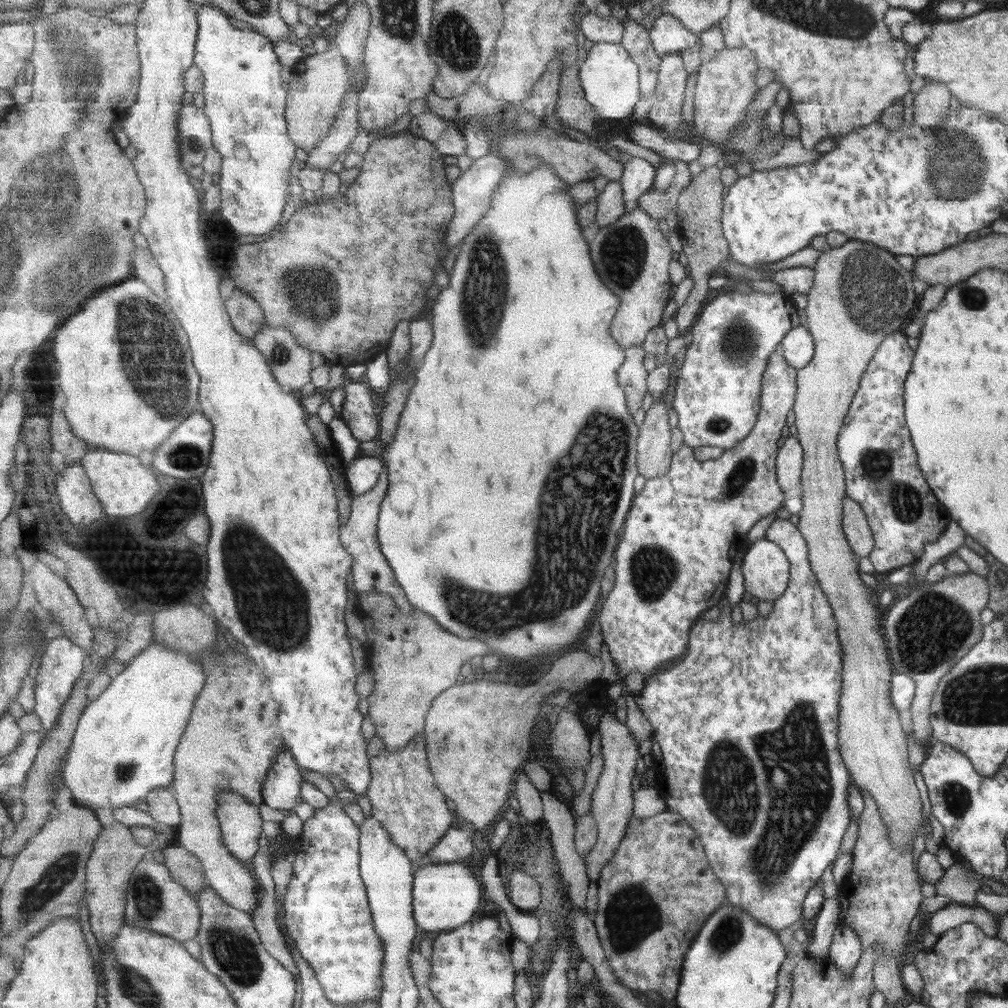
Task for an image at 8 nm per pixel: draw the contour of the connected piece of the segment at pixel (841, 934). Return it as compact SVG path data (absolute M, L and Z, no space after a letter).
M839 925L833 931L828 948L828 959L844 974L850 974L850 970L859 959L862 946L853 929L847 925Z

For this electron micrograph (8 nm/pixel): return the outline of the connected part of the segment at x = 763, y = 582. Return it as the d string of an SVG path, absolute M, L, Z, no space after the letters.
M764 538L744 548L740 566L744 591L765 602L779 598L785 590L789 568L781 548Z

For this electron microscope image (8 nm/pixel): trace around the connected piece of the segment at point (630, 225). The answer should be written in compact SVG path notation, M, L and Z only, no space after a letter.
M643 208L626 212L618 221L599 229L590 242L590 253L601 280L621 299L610 331L623 347L642 345L652 328L658 327L671 296L670 262L673 250L659 228L659 221Z

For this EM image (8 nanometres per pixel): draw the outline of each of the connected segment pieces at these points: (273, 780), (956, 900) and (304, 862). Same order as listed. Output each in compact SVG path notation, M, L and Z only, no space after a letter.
M289 750L281 752L275 762L262 790L264 804L291 812L297 806L304 783L303 774L299 771L300 764Z
M955 863L943 871L942 877L933 884L938 896L947 897L951 904L973 907L975 893L984 886L983 877L970 871L969 865Z
M332 803L314 810L311 817L303 822L292 879L285 896L285 923L296 940L296 946L315 968L322 989L327 998L341 1006L356 1006L360 1002L379 1002L384 991L384 970L386 946L375 930L376 924L371 912L366 882L362 877L362 854L360 853L360 826L357 826L343 806Z

